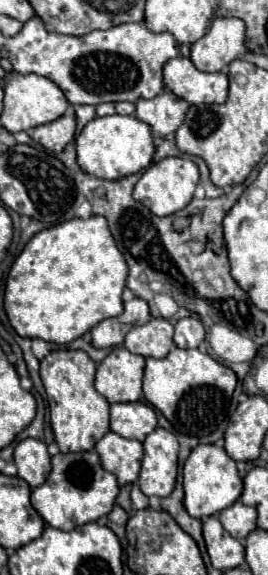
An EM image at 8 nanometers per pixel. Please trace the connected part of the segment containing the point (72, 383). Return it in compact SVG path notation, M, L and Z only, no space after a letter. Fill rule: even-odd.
M59 349L51 351L41 361L41 379L47 391L47 401L51 409L51 427L61 453L71 451L91 451L95 443L111 431L109 427L109 401L93 389L95 373L93 361L83 351Z

